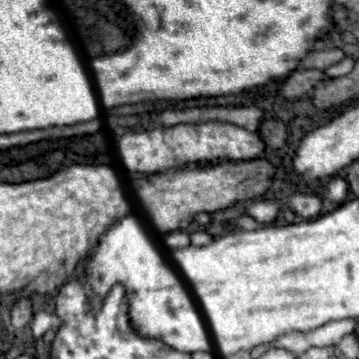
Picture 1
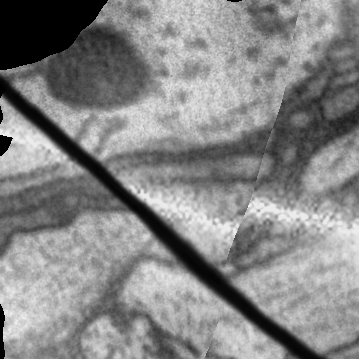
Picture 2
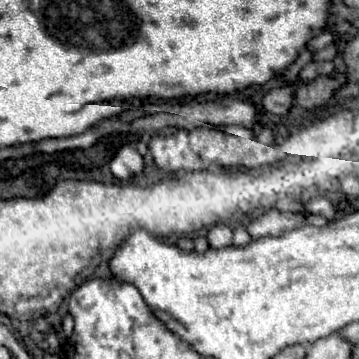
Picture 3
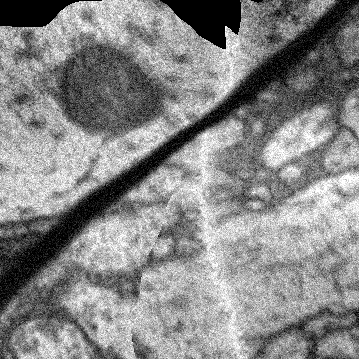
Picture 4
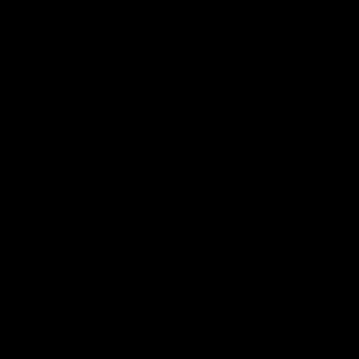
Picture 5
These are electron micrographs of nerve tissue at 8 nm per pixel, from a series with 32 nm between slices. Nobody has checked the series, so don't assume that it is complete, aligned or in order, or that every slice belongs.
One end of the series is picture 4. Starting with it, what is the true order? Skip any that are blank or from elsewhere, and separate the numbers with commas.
4, 3, 2, 1

